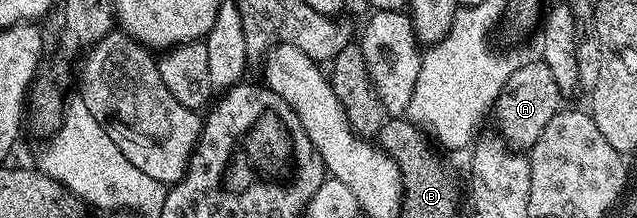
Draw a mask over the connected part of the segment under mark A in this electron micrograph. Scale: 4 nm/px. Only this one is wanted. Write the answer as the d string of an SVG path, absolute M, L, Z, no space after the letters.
M542 61L524 62L512 73L501 89L493 104L495 123L498 134L512 149L529 149L541 137L545 125L553 121L553 117L561 109L561 92L557 81L553 81L553 73L549 65Z

